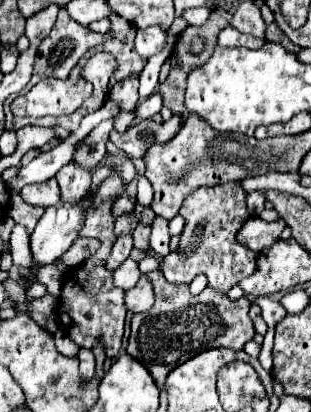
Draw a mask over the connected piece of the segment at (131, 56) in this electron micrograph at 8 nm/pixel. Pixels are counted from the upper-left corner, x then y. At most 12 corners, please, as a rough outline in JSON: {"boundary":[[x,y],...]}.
{"boundary":[[120,16],[112,20],[114,40],[104,44],[118,62],[114,80],[146,64],[134,50],[136,28]]}

